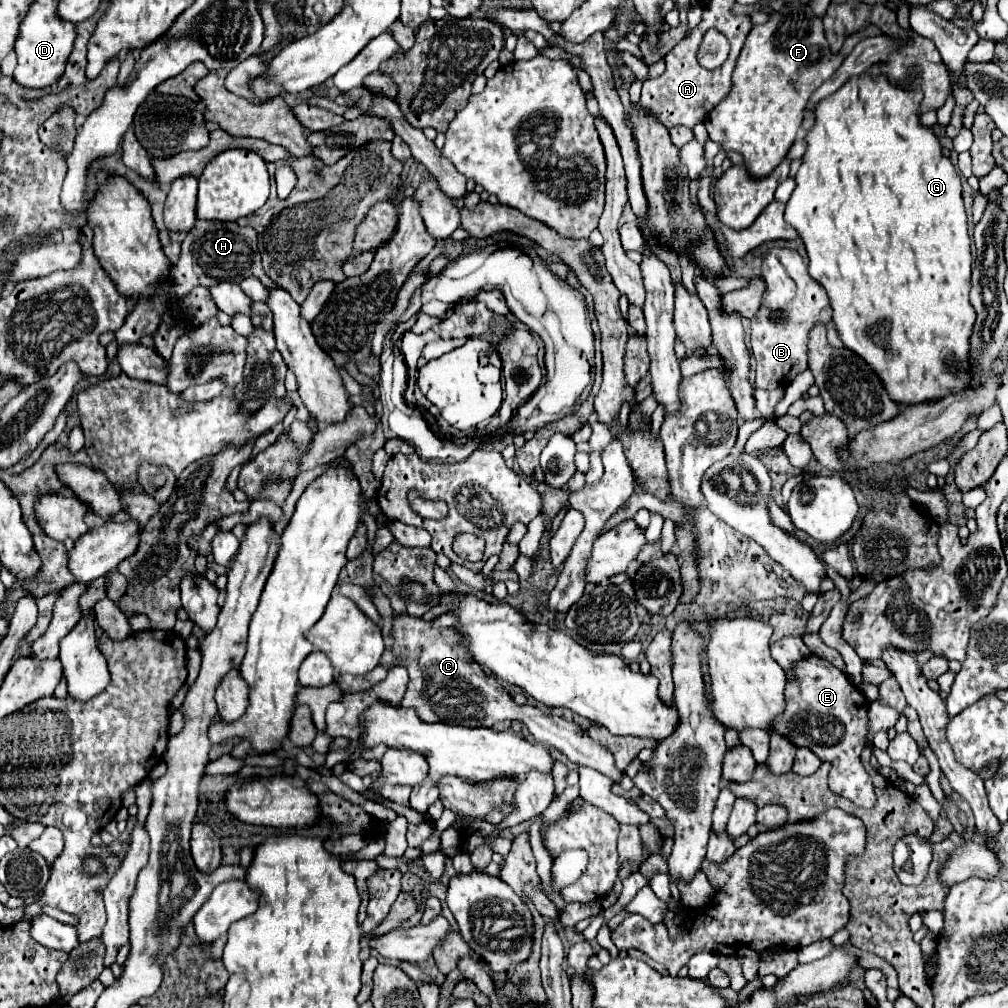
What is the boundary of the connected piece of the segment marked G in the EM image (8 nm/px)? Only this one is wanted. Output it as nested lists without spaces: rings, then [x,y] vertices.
[[[864,72],[860,76],[854,76],[846,80],[846,84],[836,90],[834,94],[822,98],[814,106],[814,126],[806,132],[806,154],[802,156],[802,168],[796,174],[796,188],[786,202],[784,220],[800,234],[806,252],[808,252],[808,272],[814,280],[818,280],[824,290],[828,292],[830,304],[832,304],[832,322],[844,342],[846,348],[854,350],[858,356],[862,356],[874,370],[878,370],[878,376],[882,382],[886,382],[886,390],[890,390],[890,398],[896,398],[896,402],[902,402],[902,406],[926,402],[926,400],[938,400],[944,398],[944,394],[956,394],[964,390],[966,386],[976,384],[968,372],[968,338],[974,324],[974,310],[968,302],[970,294],[970,266],[972,266],[972,254],[970,254],[970,238],[966,232],[966,212],[962,204],[962,182],[960,176],[950,162],[950,158],[942,156],[940,140],[932,126],[920,124],[920,102],[924,94],[916,90],[904,90],[896,84],[890,84],[884,74],[872,76],[870,72]]]

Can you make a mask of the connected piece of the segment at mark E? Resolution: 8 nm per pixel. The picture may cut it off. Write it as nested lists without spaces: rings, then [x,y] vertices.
[[[814,654],[798,662],[796,682],[786,684],[786,710],[774,720],[772,730],[788,736],[796,746],[810,748],[820,760],[832,762],[830,788],[852,800],[856,806],[874,806],[872,779],[860,762],[868,734],[870,700],[850,678],[824,658]]]

